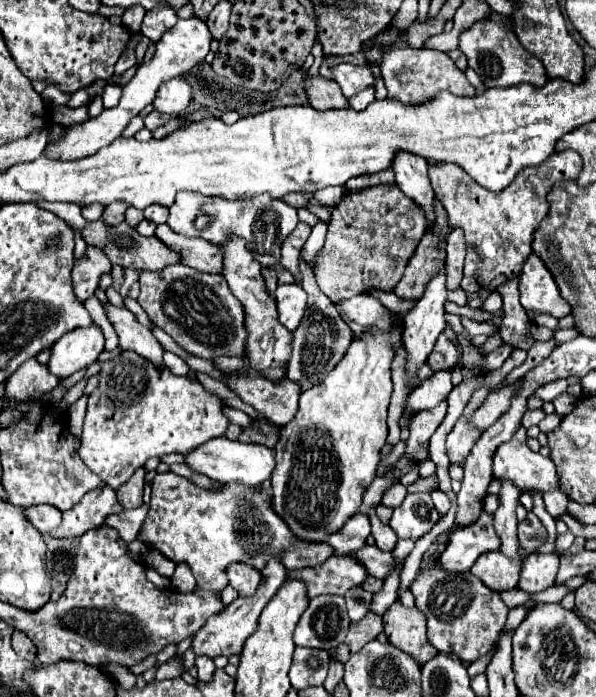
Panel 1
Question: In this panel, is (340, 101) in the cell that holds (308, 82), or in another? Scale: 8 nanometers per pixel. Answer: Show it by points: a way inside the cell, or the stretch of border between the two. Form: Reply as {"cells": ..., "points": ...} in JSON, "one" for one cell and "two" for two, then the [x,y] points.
{"cells":"one","points":[[327,88]]}

